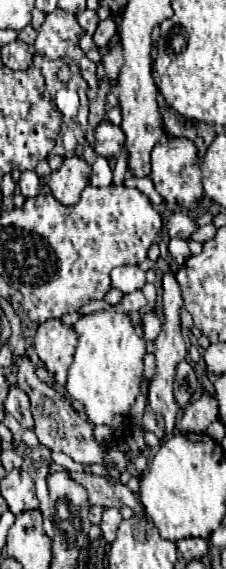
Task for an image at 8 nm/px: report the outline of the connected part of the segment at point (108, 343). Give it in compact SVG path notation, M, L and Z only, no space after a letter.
M133 292L131 296L123 296L119 304L109 306L107 310L91 312L81 316L75 322L75 332L79 334L75 362L69 368L67 378L67 394L85 404L85 412L89 422L107 424L115 428L115 438L125 438L127 428L127 412L139 394L139 384L143 378L143 356L145 342L135 334L129 312L137 312L145 306L143 292Z

